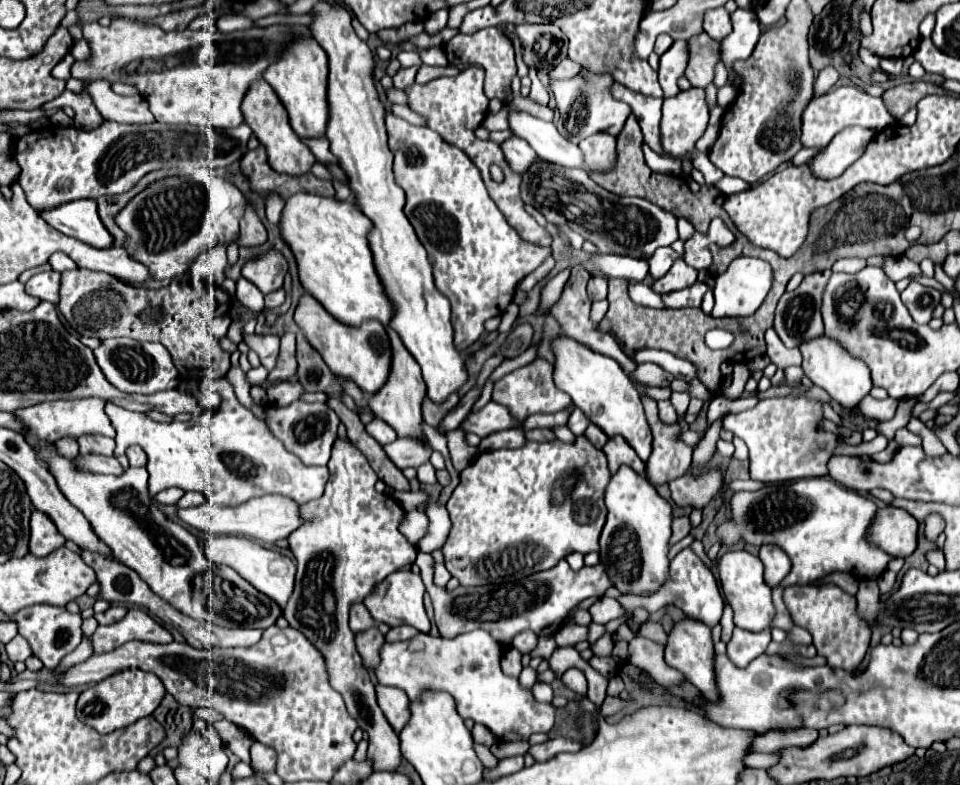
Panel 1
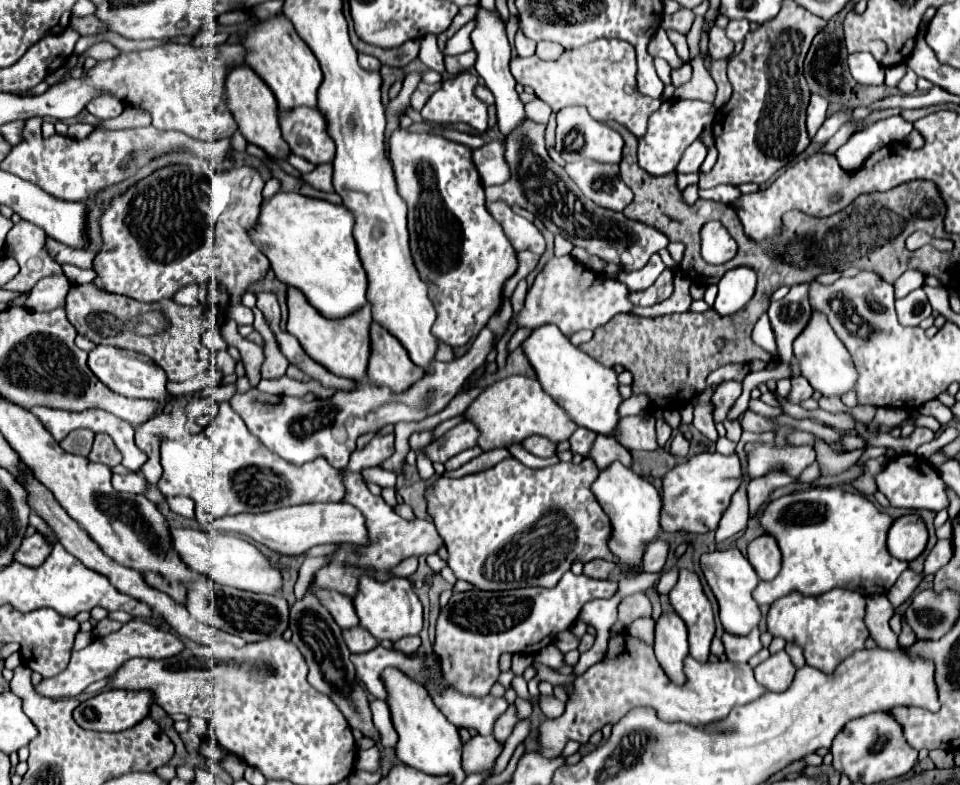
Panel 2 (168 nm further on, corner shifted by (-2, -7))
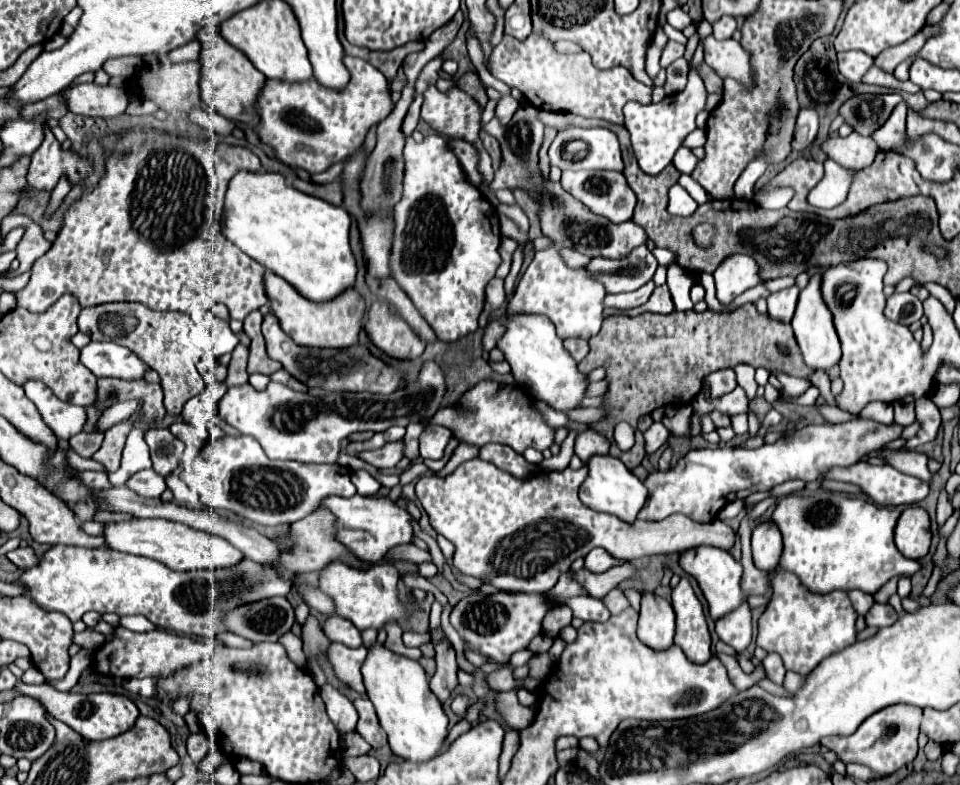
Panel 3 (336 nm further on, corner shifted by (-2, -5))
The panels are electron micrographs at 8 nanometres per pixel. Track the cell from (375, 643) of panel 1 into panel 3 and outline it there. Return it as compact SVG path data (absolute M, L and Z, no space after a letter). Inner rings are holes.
M327 618L323 622L323 630L327 630L327 636L331 638L331 642L341 642L349 648L359 648L363 646L363 638L361 632L355 628L355 624L347 618Z

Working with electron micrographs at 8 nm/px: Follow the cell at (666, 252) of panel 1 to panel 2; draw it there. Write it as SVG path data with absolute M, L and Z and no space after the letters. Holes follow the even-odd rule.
M655 254L655 256L651 256L651 260L641 270L635 270L635 272L617 272L611 278L623 282L629 292L639 292L639 290L649 288L663 270L665 270L665 264L661 262L659 254Z

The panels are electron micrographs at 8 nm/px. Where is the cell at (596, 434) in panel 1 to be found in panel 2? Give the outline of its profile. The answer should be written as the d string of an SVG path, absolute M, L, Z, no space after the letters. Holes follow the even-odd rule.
M577 428L577 430L571 434L571 438L569 438L569 446L571 446L569 450L571 450L573 454L581 454L581 456L585 456L585 454L589 452L589 448L591 448L595 436L597 436L597 434L593 434L591 430Z

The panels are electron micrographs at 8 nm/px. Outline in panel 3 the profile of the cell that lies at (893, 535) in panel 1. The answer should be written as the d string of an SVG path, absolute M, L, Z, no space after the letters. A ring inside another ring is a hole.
M909 506L903 510L895 528L895 546L907 558L919 560L927 556L931 544L929 514L921 506Z

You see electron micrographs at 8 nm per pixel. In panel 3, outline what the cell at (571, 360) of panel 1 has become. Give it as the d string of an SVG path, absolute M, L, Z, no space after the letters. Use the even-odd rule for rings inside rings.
M515 316L505 320L507 332L497 342L505 360L511 364L515 380L525 386L533 398L547 402L557 412L571 412L581 408L581 400L587 398L589 378L579 370L575 358L563 346L563 340L555 334L555 326L547 316Z

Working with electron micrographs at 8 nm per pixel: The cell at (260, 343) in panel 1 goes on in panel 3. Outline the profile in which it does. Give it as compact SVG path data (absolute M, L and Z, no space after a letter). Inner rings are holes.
M237 344L235 350L233 350L231 364L229 364L229 376L227 376L229 386L235 386L237 384L237 380L239 380L239 374L237 372L241 372L241 384L245 384L249 380L247 360L249 360L249 348L245 344Z

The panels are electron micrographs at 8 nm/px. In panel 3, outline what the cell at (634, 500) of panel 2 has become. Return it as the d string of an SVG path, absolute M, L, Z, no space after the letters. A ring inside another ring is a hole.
M595 456L591 458L591 462L587 462L587 468L589 468L589 476L579 490L581 502L593 510L615 514L623 522L633 524L637 520L639 510L647 502L647 488L643 486L643 482L633 472L629 472L619 458L613 456Z

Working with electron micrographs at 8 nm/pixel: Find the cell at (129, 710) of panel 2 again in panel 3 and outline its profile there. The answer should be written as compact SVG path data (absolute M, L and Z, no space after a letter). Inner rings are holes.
M17 684L15 690L19 694L27 694L27 696L35 696L43 702L43 706L61 722L69 724L73 730L77 730L79 734L83 734L89 740L105 740L105 738L113 738L117 734L123 734L125 730L129 730L137 716L139 710L137 706L123 694L111 694L111 692L101 692L101 694L71 694L71 692L59 692L53 686L29 686L29 684Z

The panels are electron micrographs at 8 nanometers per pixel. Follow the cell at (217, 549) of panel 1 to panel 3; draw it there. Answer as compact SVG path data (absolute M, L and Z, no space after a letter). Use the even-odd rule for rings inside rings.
M129 520L129 522L111 522L105 528L105 540L107 544L125 554L145 556L153 558L157 562L163 562L171 570L209 570L209 568L233 568L243 562L243 554L231 546L223 536L203 532L191 526L185 526L181 522L171 520Z

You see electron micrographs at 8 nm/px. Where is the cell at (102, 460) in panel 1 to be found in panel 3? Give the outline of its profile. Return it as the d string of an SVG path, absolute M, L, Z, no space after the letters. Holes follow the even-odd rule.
M137 472L131 476L131 480L125 482L125 486L145 498L159 498L161 492L167 488L165 478L155 472Z

